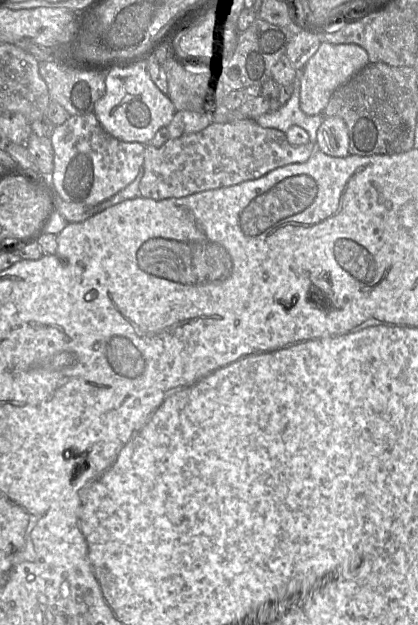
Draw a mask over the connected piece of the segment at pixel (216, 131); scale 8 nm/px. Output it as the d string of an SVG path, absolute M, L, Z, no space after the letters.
M255 119L215 122L201 131L170 138L160 147L146 144L140 196L162 200L239 184L288 164L304 163L317 149L312 142L293 146L284 132L264 128Z

